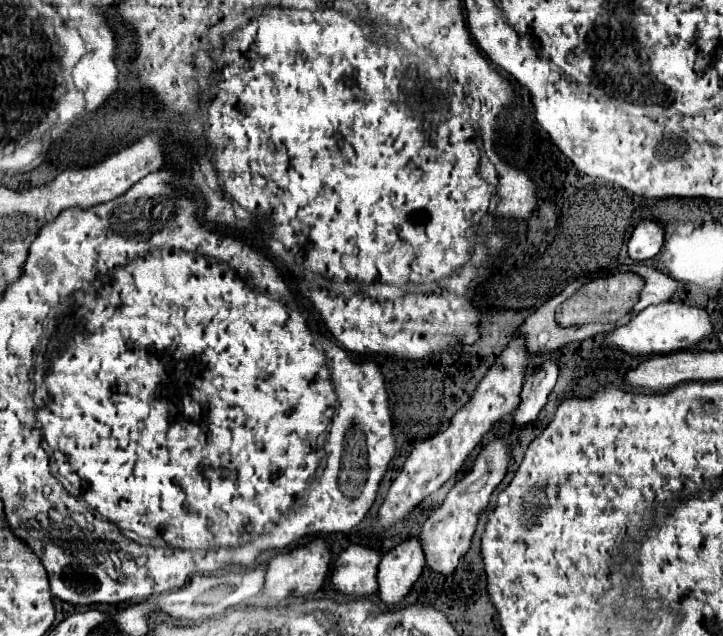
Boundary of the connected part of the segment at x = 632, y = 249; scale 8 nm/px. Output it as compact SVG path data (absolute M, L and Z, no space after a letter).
M646 220L638 224L636 230L632 232L632 238L628 242L628 256L636 262L650 260L660 252L662 242L664 242L662 228L656 222Z

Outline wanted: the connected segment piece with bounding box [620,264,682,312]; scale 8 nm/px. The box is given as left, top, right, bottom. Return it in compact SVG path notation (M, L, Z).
M632 264L632 266L620 266L620 272L632 272L644 278L644 288L640 290L640 300L634 306L634 312L644 310L650 304L662 304L666 300L670 300L670 296L682 288L680 282L672 280L670 276L648 268L644 264Z

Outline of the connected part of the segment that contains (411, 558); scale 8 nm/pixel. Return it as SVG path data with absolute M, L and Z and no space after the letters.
M410 538L382 556L378 568L378 598L386 608L392 608L410 594L424 564L426 560L418 538Z

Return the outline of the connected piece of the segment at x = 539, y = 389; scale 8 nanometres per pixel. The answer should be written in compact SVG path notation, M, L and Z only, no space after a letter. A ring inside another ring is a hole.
M544 360L544 364L524 382L524 388L520 392L520 406L514 412L514 426L518 430L536 420L538 412L546 404L546 398L556 384L556 378L558 378L556 364L552 360Z

